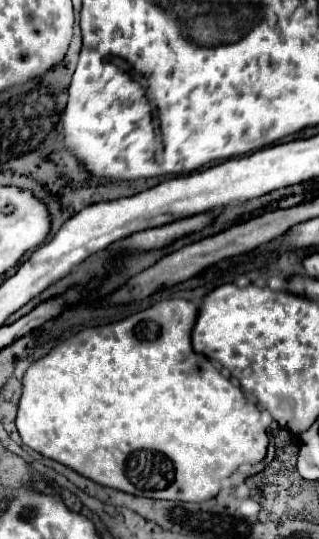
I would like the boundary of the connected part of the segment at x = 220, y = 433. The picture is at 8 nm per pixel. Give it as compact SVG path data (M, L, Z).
M166 299L126 319L84 329L68 337L66 341L58 343L56 347L52 347L48 355L34 361L22 377L22 397L18 403L18 417L16 417L16 427L18 427L18 433L24 445L28 445L30 449L38 451L40 455L48 459L56 459L58 463L74 469L76 473L92 479L94 483L100 483L100 485L106 485L106 487L112 487L124 493L142 495L150 499L174 499L174 501L206 501L206 499L216 497L220 491L220 481L224 477L232 475L242 463L258 463L266 457L268 443L270 443L270 425L274 419L269 411L261 409L245 396L240 387L240 381L233 378L226 367L222 367L214 359L206 359L201 353L196 355L192 351L190 333L196 323L196 311L198 307L186 299Z

